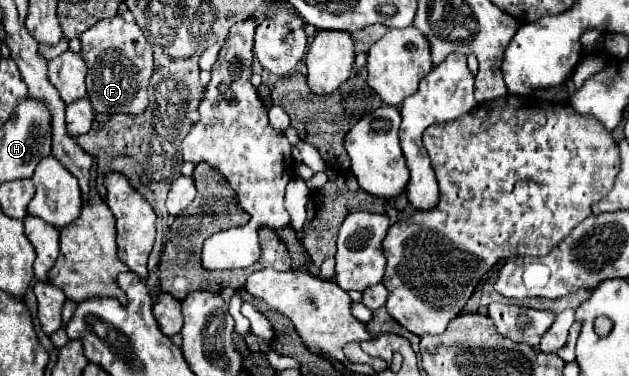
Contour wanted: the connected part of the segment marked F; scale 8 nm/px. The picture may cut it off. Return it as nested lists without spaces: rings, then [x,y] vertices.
[[[120,17],[98,21],[80,37],[82,57],[86,61],[88,99],[98,113],[140,115],[148,109],[148,83],[154,73],[152,47],[136,23],[126,23]]]

